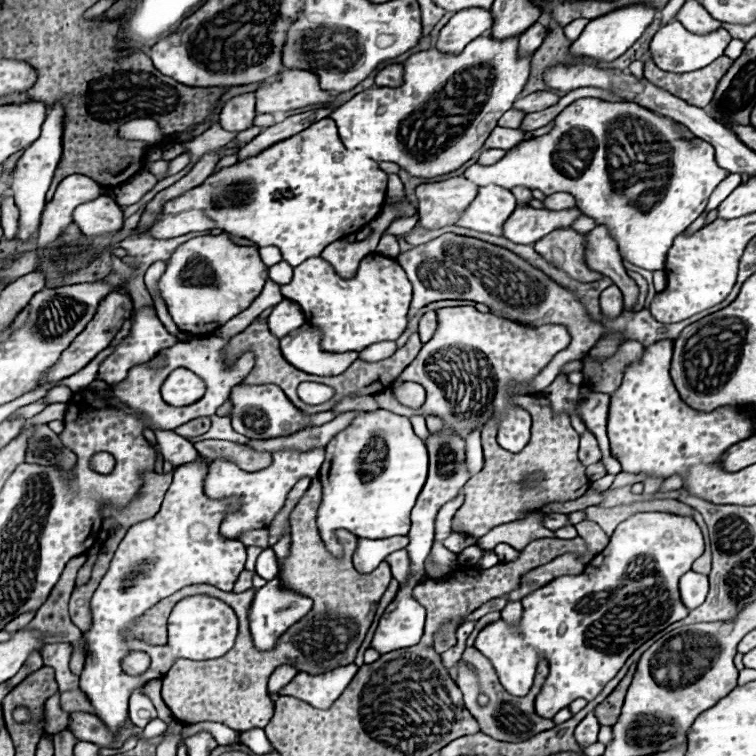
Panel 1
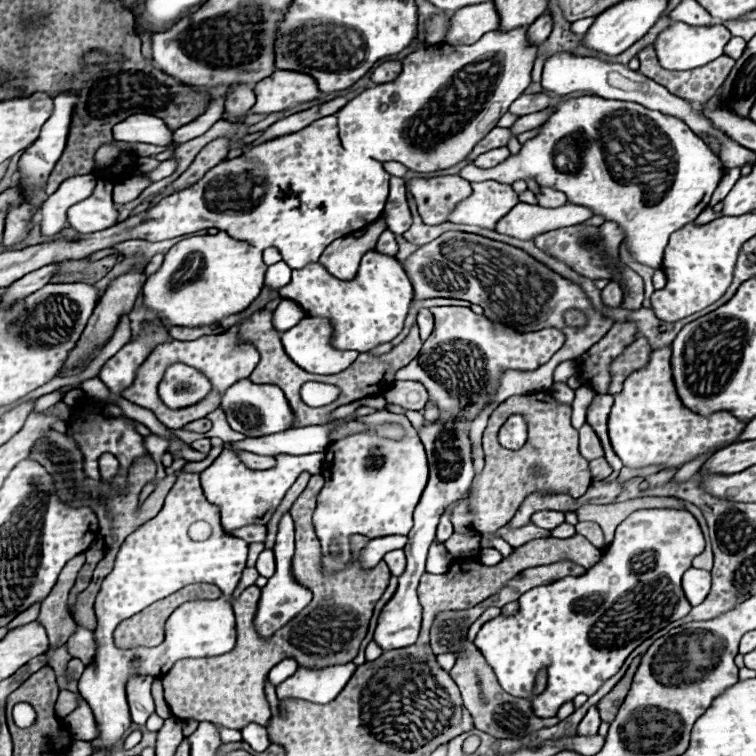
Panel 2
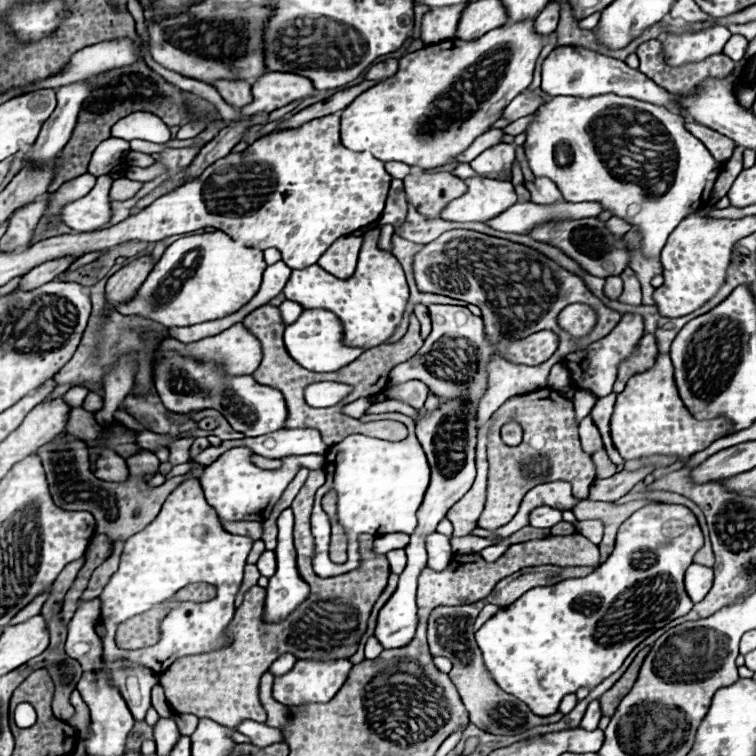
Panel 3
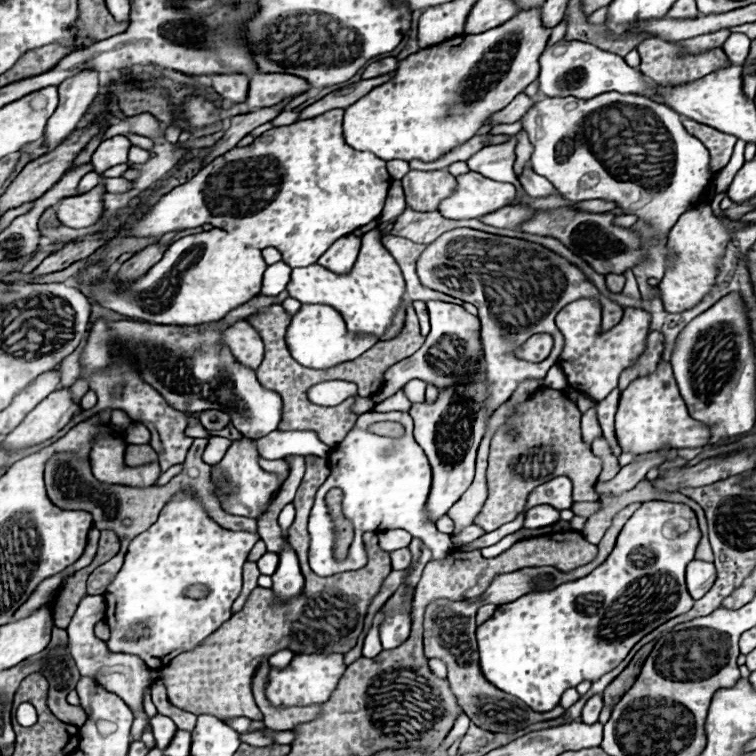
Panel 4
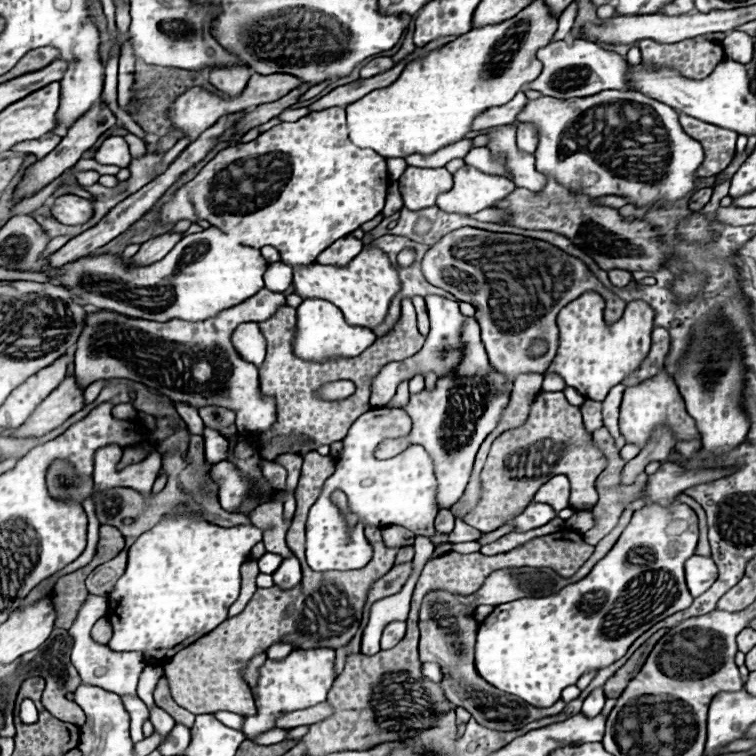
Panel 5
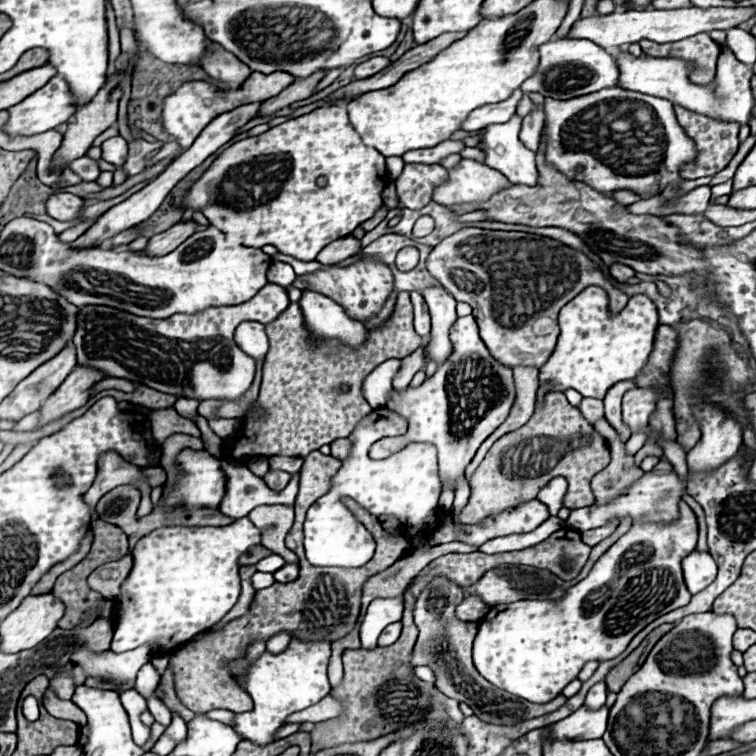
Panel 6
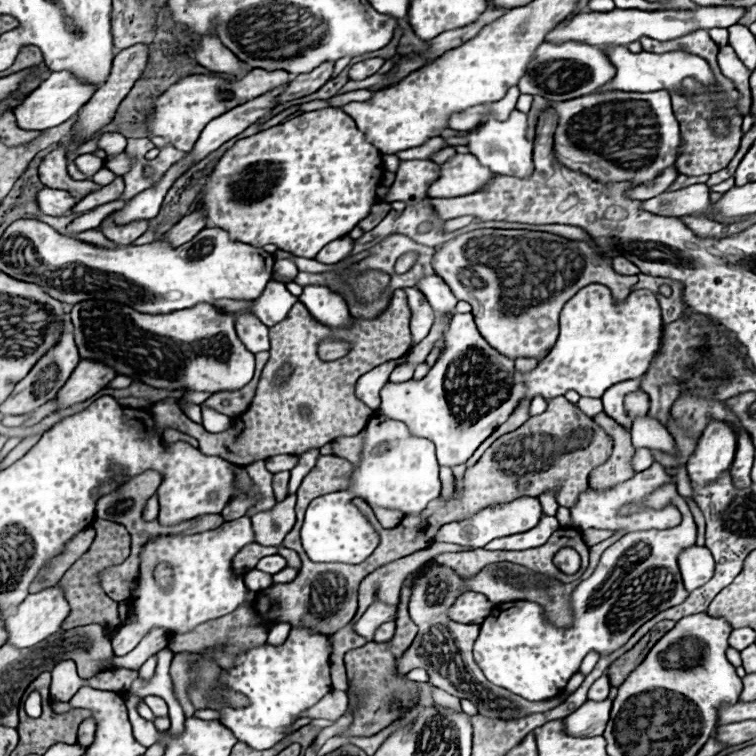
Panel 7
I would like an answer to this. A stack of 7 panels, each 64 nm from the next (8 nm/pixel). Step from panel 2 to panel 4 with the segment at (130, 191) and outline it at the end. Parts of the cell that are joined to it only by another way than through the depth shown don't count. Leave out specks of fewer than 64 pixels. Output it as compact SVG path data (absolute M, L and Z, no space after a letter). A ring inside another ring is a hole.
M104 178L102 180L108 192L128 192L130 190L130 182L128 180L120 180L120 178Z

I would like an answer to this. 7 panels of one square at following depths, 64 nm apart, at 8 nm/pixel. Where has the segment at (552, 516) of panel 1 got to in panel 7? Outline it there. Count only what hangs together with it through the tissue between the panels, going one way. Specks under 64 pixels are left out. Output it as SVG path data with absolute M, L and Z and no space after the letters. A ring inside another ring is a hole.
M522 496L522 498L516 498L514 502L496 504L496 506L484 508L484 510L480 510L480 512L476 512L476 514L470 514L470 516L462 518L462 520L444 524L444 526L440 528L440 532L436 534L436 542L452 542L452 544L468 546L468 548L484 548L488 542L492 542L492 540L496 540L496 538L520 534L520 532L526 532L526 530L534 528L540 518L542 518L542 508L540 508L538 498Z

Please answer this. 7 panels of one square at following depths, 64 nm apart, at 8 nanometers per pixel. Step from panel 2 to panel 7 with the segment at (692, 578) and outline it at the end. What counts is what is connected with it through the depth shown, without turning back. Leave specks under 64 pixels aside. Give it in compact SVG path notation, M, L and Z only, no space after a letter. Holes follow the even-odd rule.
M694 544L694 546L684 548L678 556L678 564L680 564L684 588L688 592L706 584L714 574L714 558L706 546Z

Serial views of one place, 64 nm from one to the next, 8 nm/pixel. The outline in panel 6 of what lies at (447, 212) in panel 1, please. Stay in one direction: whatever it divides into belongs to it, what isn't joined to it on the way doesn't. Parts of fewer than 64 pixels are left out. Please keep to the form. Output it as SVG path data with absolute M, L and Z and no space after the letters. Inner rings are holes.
M404 164L402 174L396 178L396 196L404 208L418 210L432 200L432 190L446 180L446 170L440 164Z

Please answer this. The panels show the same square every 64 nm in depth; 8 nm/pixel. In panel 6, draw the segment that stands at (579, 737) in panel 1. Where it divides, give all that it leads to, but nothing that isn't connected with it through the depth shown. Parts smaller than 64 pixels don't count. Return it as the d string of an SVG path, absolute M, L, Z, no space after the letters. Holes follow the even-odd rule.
M602 680L590 688L590 692L586 696L586 704L590 708L600 708L600 704L606 702L606 694L608 694L608 688L606 688L606 682Z

